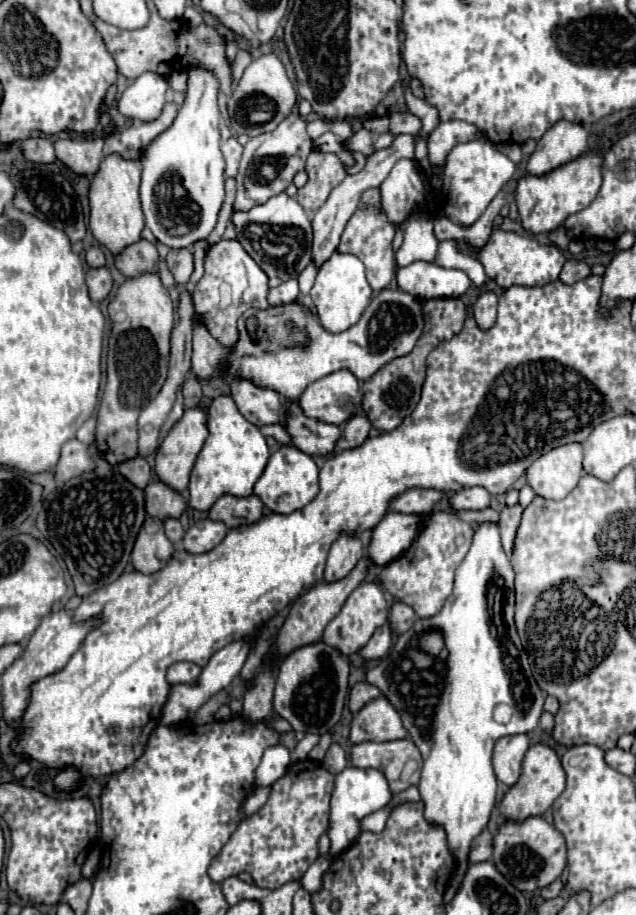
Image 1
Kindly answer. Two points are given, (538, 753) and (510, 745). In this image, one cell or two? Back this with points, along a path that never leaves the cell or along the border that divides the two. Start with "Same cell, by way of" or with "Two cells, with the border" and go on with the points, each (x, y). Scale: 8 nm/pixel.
Two cells, with the border (506, 788), (512, 788), (519, 781), (522, 772), (523, 758), (525, 758), (525, 754), (527, 753), (527, 750), (529, 749), (529, 746), (532, 742)

